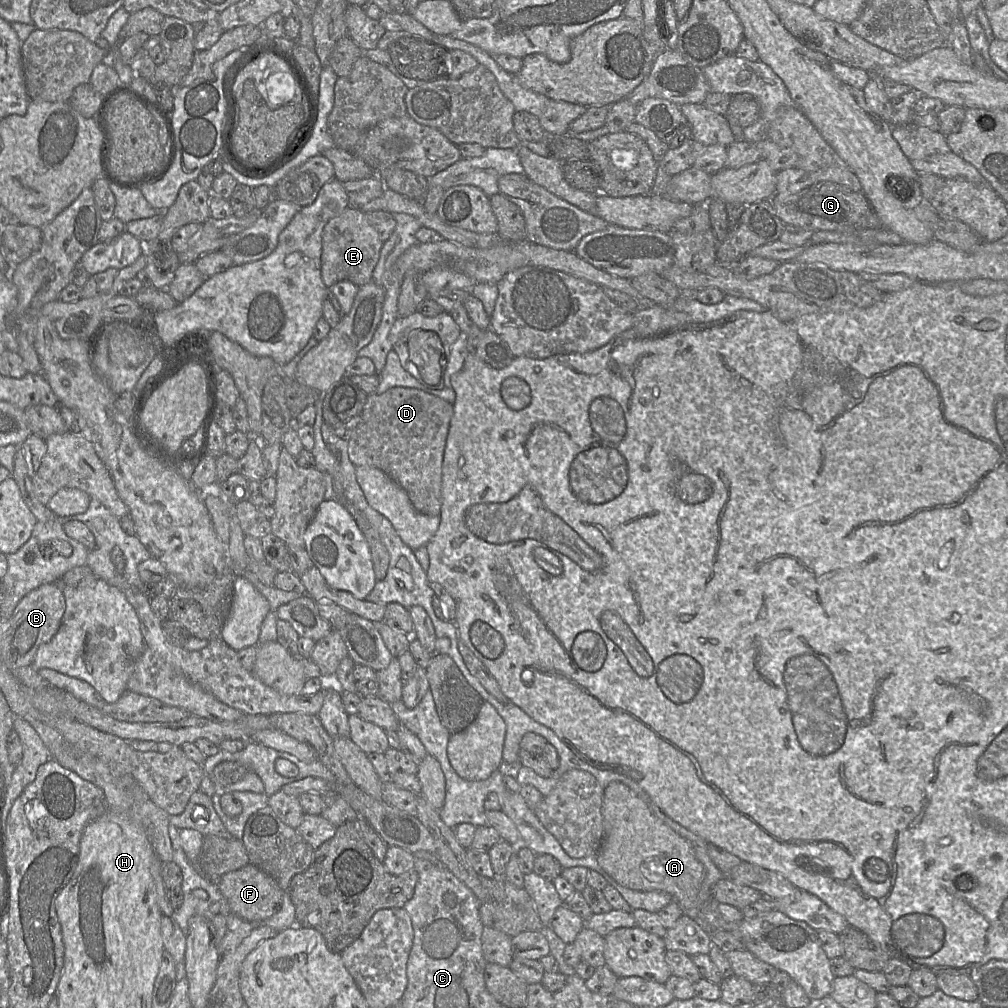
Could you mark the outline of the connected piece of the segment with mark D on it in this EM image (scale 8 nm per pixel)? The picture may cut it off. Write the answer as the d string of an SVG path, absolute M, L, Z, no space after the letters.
M393 387L384 393L368 395L361 421L348 441L348 456L354 466L369 466L383 471L407 493L415 510L439 516L442 505L442 463L453 405L416 388Z

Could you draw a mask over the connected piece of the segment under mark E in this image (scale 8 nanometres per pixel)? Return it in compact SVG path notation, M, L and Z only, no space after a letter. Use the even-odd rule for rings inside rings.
M348 206L327 222L322 232L321 275L327 288L340 281L350 281L361 287L372 281L372 274L384 242L368 221L367 214Z

